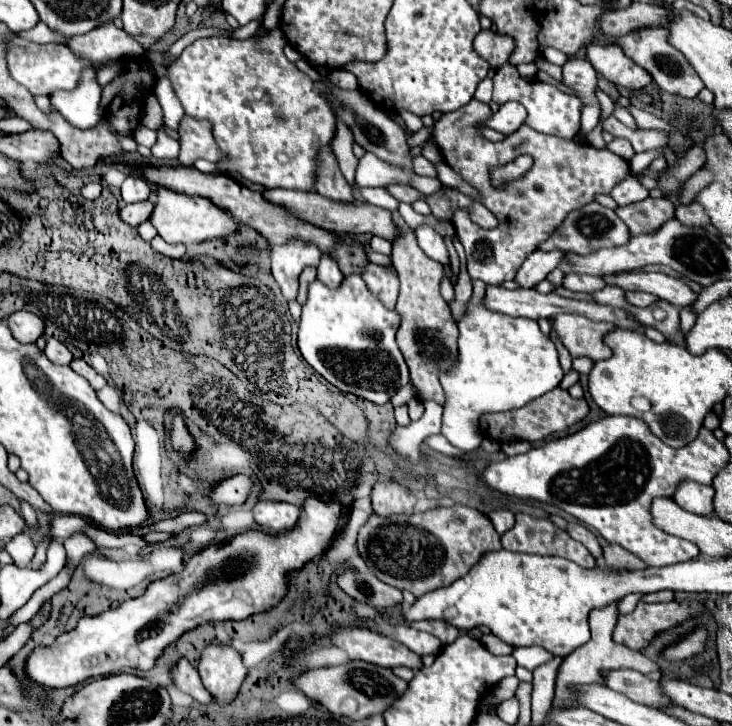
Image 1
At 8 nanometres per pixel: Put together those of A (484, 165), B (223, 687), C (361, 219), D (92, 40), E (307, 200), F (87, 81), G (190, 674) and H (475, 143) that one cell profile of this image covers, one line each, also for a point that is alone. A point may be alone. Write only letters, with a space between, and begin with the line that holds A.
A H
B
C E
D
F
G

